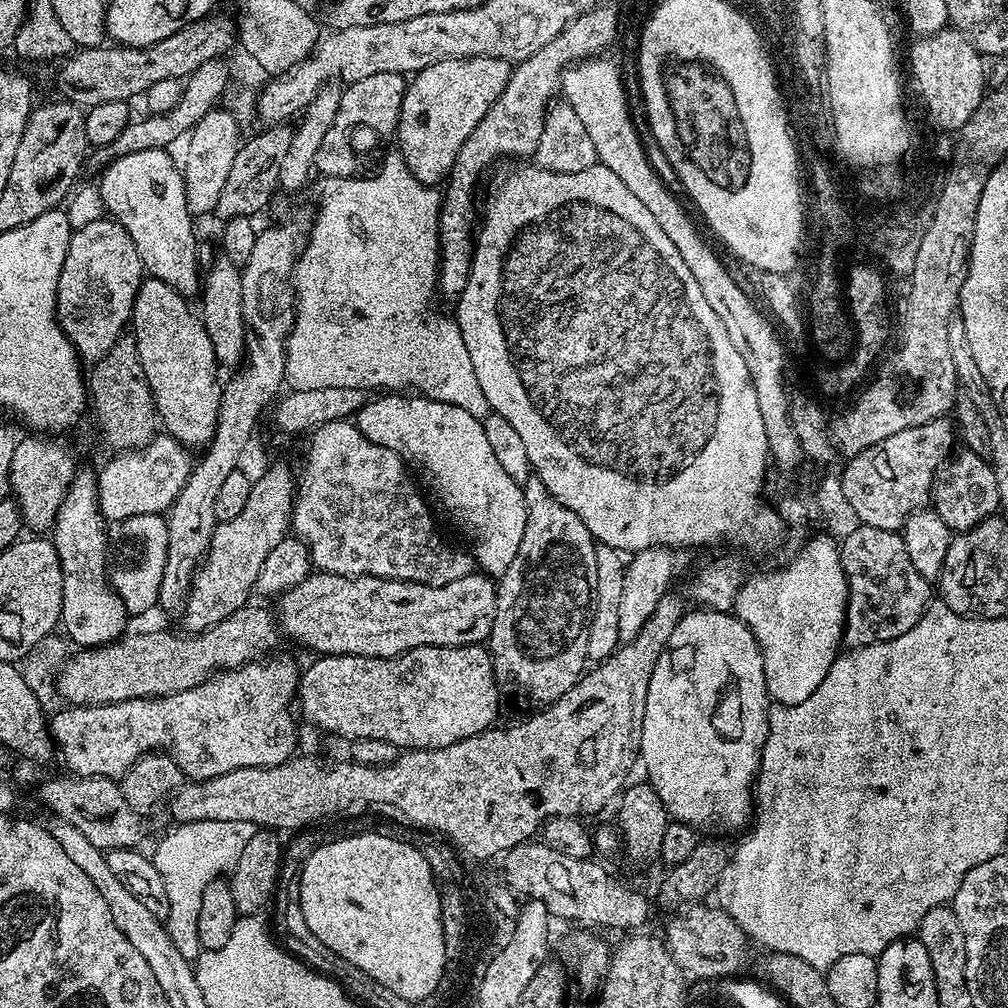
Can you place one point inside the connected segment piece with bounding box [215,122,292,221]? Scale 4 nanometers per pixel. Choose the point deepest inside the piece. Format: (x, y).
(254, 177)

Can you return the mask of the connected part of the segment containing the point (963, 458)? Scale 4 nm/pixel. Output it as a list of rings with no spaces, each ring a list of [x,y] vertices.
[[[957,451],[951,459],[936,469],[930,504],[938,518],[942,518],[942,522],[946,522],[953,533],[970,530],[988,516],[997,515],[1000,496],[991,463],[979,452]]]

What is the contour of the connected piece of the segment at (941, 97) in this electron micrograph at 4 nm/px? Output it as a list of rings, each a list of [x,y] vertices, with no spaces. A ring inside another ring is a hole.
[[[955,26],[938,30],[933,39],[919,44],[913,52],[916,79],[936,120],[959,130],[970,114],[978,110],[986,95],[980,88],[980,68],[986,60],[972,41]]]

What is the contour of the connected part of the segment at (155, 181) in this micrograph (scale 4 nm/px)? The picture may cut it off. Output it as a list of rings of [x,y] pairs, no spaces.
[[[163,148],[126,154],[99,173],[98,187],[107,215],[118,221],[126,230],[126,234],[130,234],[138,250],[138,258],[144,263],[145,273],[153,280],[166,282],[166,286],[170,286],[181,296],[192,298],[192,295],[195,297],[202,288],[202,268],[200,272],[200,260],[196,257],[196,232],[192,229],[194,217],[186,206],[183,171],[178,167],[177,161],[175,164],[168,155]]]

